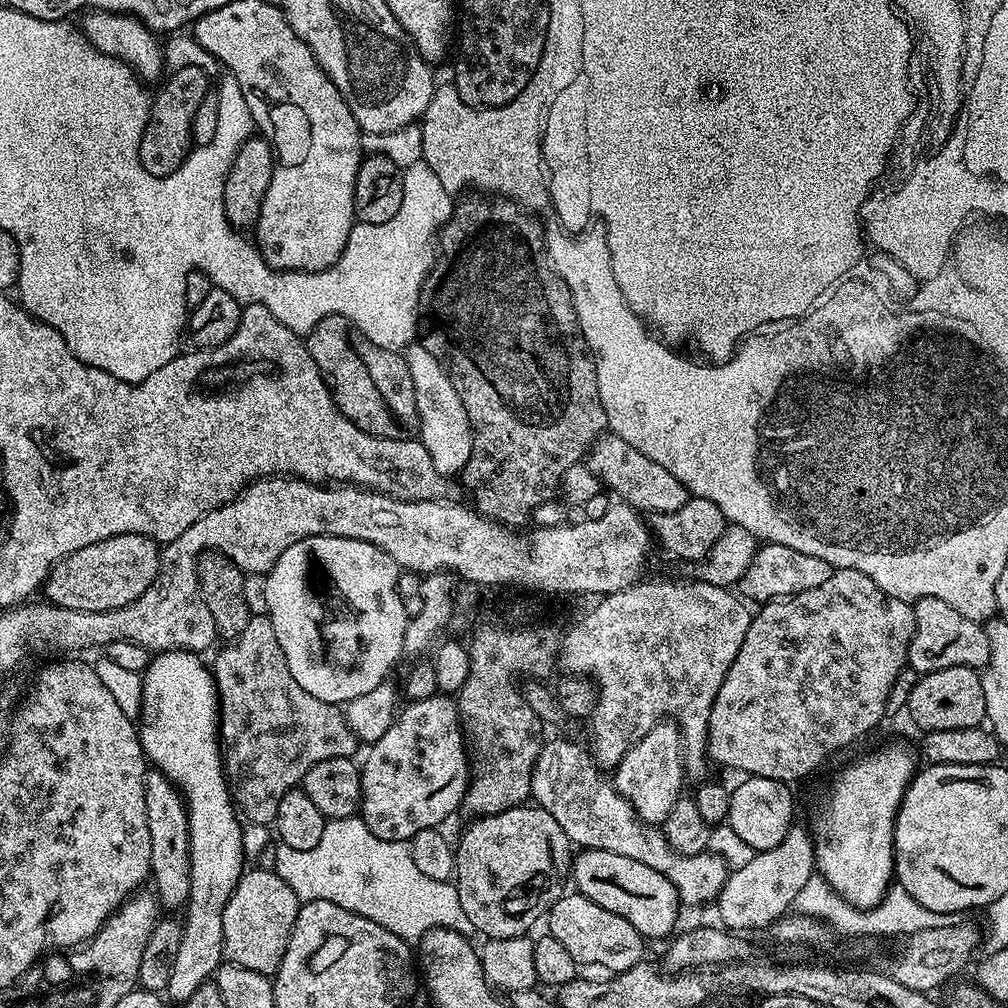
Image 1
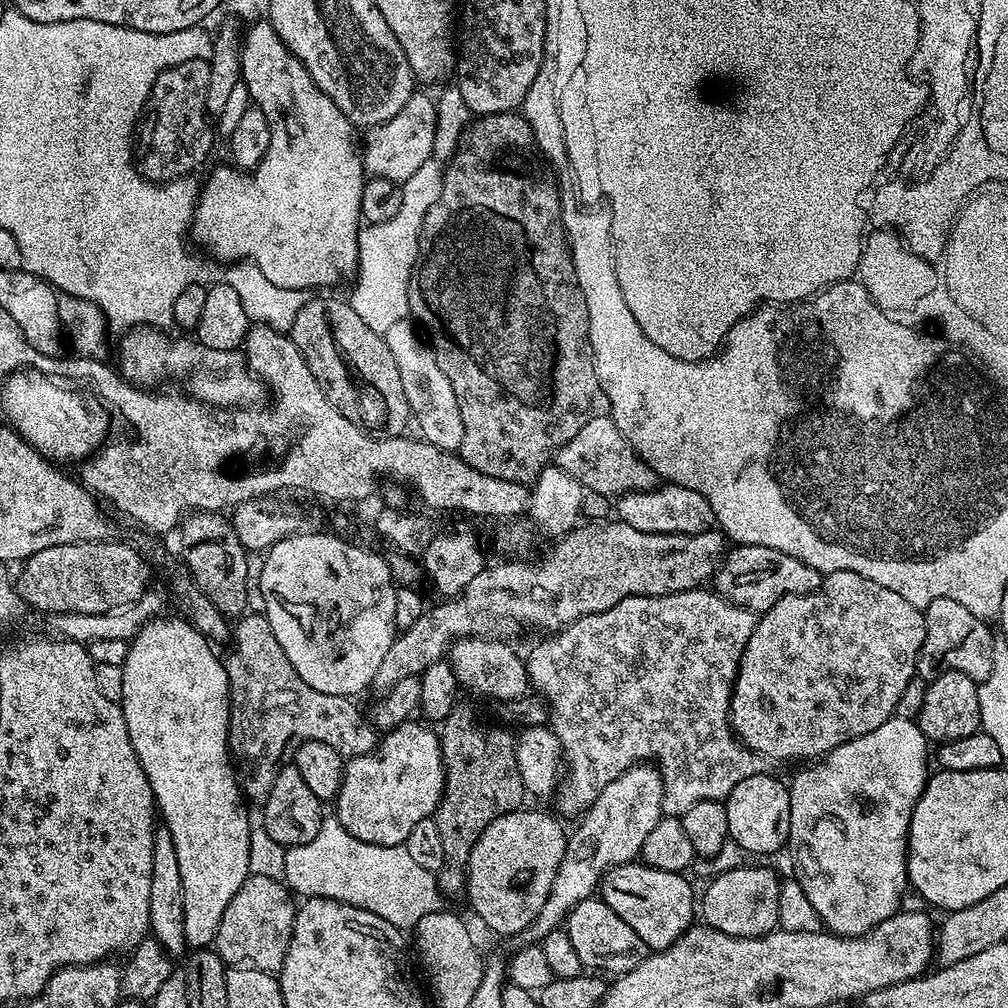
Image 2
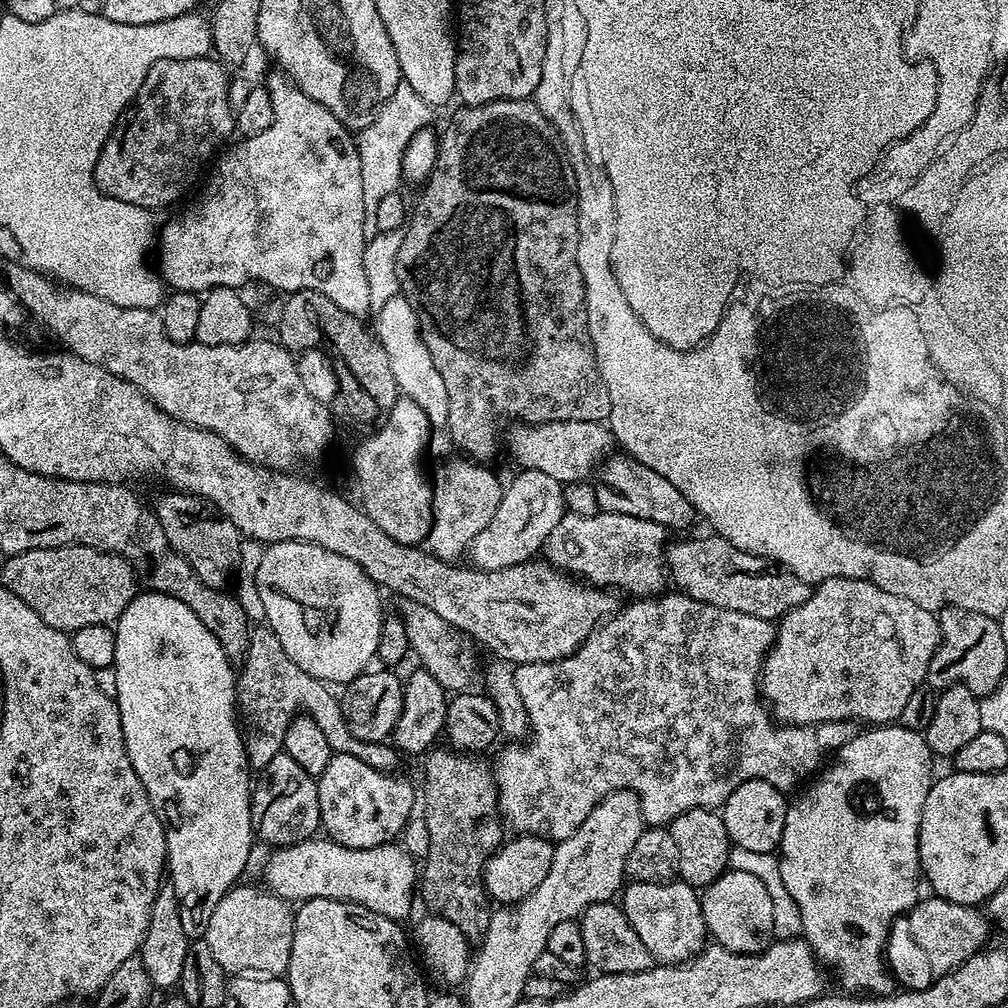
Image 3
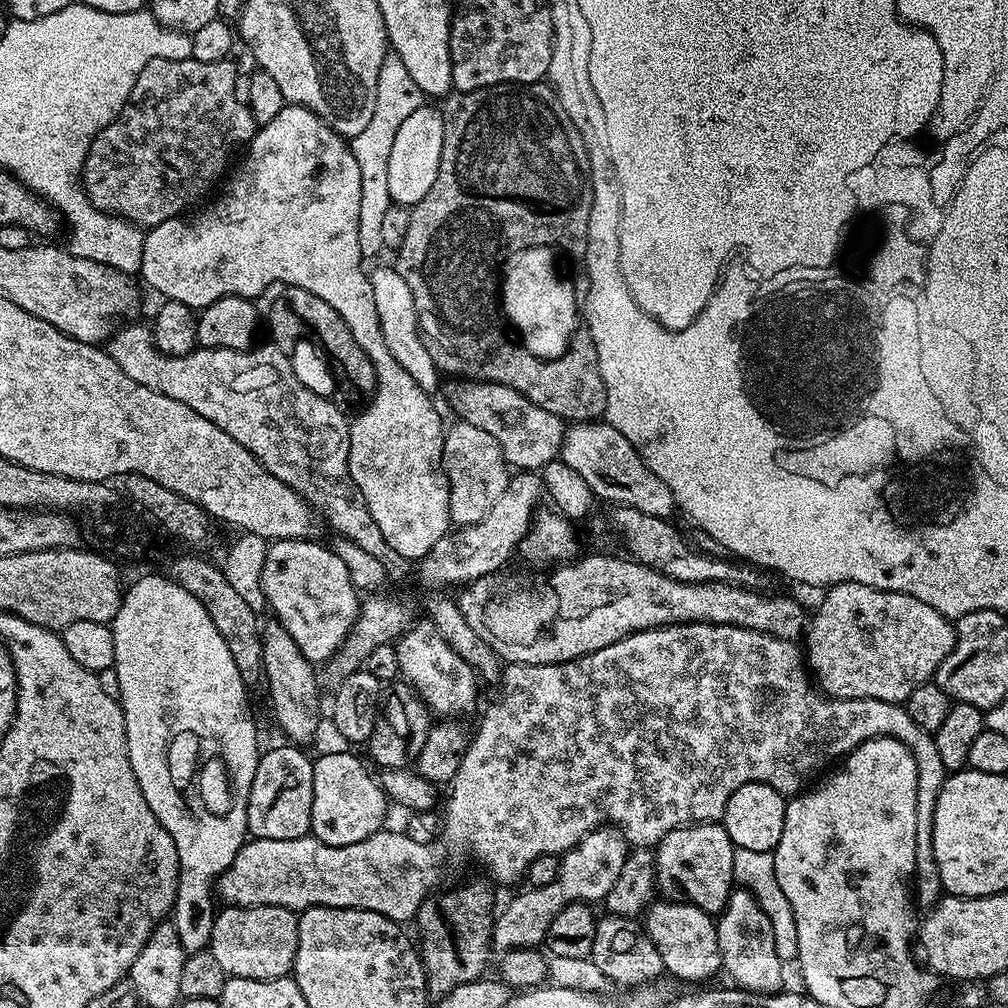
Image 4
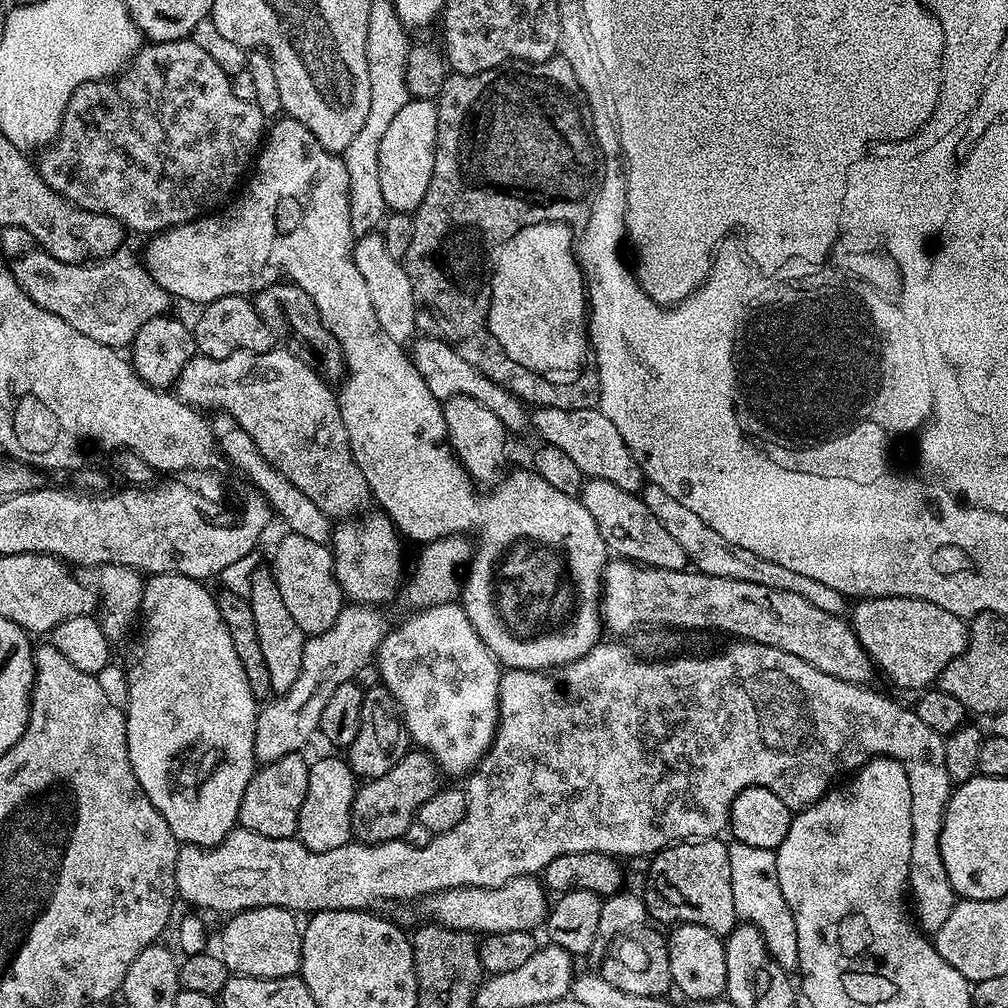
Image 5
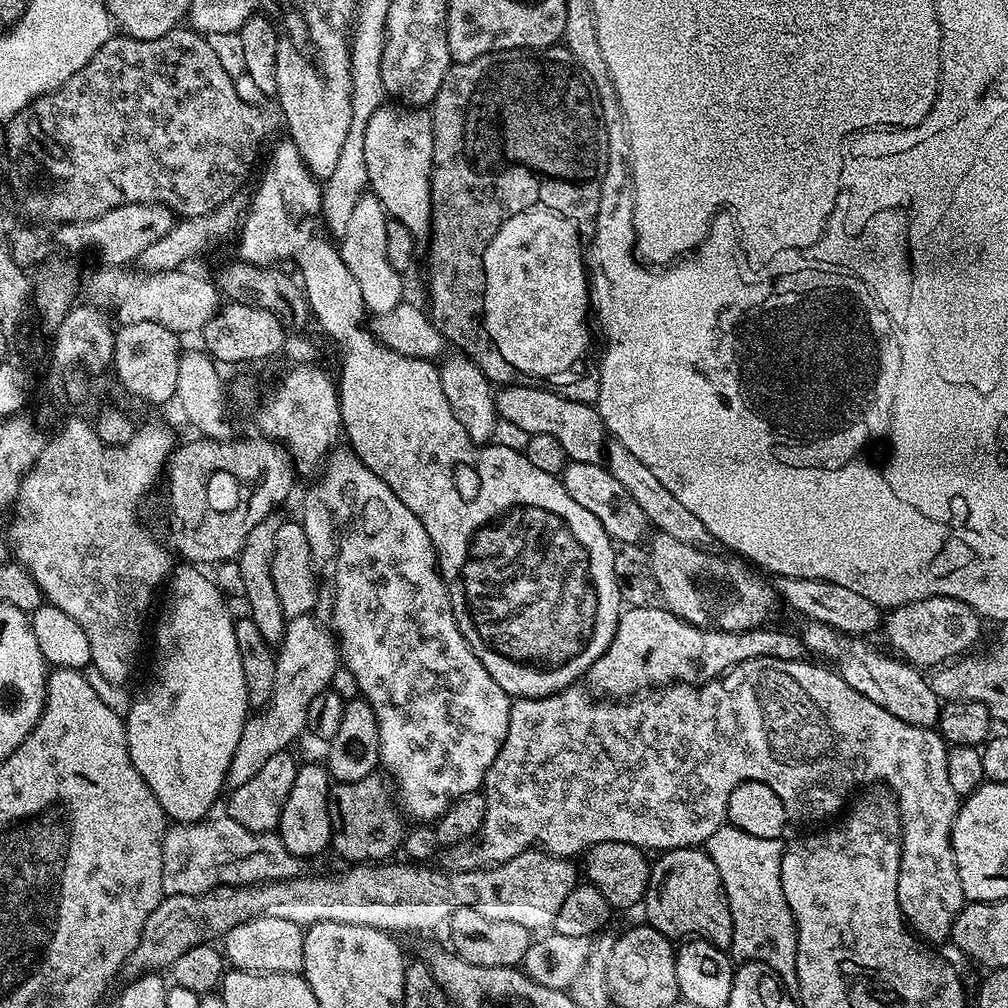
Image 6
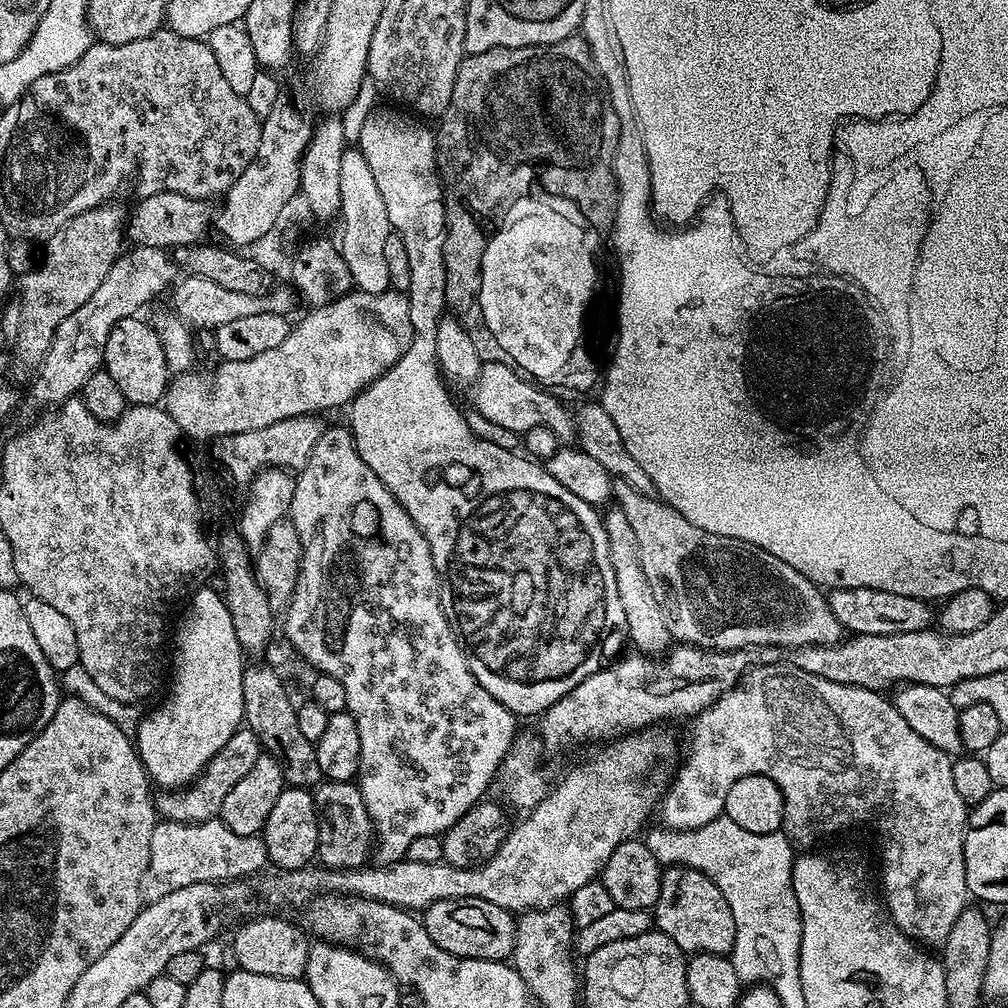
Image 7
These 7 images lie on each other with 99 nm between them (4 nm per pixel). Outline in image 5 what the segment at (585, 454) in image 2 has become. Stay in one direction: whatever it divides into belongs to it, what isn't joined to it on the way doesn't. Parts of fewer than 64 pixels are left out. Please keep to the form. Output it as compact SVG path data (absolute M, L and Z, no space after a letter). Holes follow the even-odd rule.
M421 335L411 341L410 355L412 365L418 370L418 374L422 374L426 386L432 388L432 393L435 394L437 400L443 402L452 396L472 397L475 401L481 402L482 406L486 406L488 410L497 414L507 431L520 432L529 427L530 416L524 402L510 394L504 387L489 380L488 376L470 365L470 362L466 362L446 342L435 340L433 336Z

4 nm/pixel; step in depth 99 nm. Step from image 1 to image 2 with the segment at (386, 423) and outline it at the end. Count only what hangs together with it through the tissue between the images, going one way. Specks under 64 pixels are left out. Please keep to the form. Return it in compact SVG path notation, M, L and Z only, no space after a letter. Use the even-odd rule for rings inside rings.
M322 298L305 299L304 304L294 322L288 335L294 346L306 358L310 372L314 374L319 388L326 395L326 400L343 417L355 419L357 417L356 408L358 406L358 392L354 384L355 379L349 365L347 364L342 351L337 346L330 326L330 317L326 312L327 301Z

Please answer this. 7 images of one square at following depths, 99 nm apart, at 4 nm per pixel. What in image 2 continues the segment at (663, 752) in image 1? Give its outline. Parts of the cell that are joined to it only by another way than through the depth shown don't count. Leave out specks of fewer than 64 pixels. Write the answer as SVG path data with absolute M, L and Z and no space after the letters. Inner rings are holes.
M648 762L632 765L621 776L614 778L602 794L598 794L598 798L583 813L584 821L576 829L571 829L566 854L562 854L562 866L558 866L546 906L542 906L538 918L532 923L530 932L536 935L533 937L542 938L561 927L567 921L570 910L599 889L600 880L611 868L633 863L640 856L642 842L646 842L650 830L654 830L664 816L663 797L664 783L660 769Z

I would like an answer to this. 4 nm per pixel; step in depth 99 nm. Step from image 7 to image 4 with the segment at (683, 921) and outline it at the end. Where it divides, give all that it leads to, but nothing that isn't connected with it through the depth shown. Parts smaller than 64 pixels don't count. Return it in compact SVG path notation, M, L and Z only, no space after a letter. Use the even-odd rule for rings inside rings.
M697 822L670 830L655 845L656 886L661 897L693 904L709 914L719 914L734 891L734 854L737 847L726 834L723 823Z

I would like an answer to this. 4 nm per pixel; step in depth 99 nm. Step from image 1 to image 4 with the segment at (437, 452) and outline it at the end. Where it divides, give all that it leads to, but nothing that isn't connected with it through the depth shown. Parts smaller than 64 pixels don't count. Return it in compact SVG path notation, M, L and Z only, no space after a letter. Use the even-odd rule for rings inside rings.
M395 267L371 269L372 293L374 294L374 306L378 306L378 322L382 326L382 338L386 338L386 346L390 346L390 354L422 386L422 390L429 394L435 393L436 376L438 369L429 345L420 330L420 320L414 310L414 298L410 295L410 286L402 279L402 274L396 272Z

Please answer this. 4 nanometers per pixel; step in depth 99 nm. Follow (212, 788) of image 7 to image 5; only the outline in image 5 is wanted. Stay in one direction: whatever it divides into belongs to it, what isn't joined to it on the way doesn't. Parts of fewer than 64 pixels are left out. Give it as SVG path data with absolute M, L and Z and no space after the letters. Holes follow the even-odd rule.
M349 603L325 632L309 635L302 650L302 670L294 678L294 686L288 692L281 692L269 699L268 705L256 713L256 763L263 766L278 762L286 754L303 753L304 747L320 731L322 709L330 694L347 680L355 680L356 672L373 659L377 648L388 633L389 621L384 621L379 607L371 604Z

